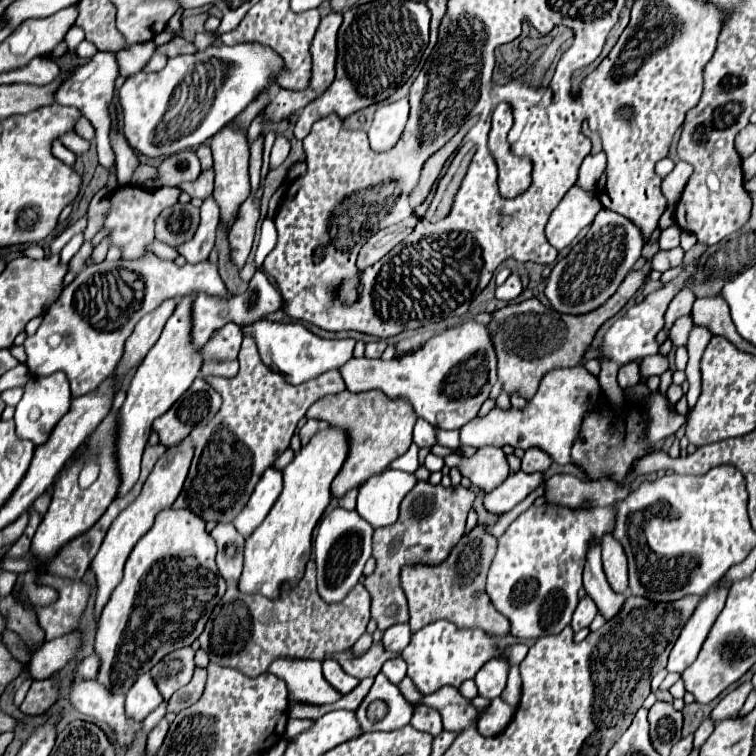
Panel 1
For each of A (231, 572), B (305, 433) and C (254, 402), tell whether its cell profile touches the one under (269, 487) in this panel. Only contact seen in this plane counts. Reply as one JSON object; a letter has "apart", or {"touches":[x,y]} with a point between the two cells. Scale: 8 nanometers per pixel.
{"A":{"touches":[238,531]},"B":"apart","C":{"touches":[250,493]}}

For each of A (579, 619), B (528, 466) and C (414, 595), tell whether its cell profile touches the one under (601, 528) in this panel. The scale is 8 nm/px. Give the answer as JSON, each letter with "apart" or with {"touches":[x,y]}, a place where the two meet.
{"A":{"touches":[573,612]},"B":"apart","C":{"touches":[488,593]}}

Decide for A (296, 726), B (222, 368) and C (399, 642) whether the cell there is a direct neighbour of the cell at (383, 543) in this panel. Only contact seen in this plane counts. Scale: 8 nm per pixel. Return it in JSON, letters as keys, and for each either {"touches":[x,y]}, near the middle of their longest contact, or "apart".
{"A":"apart","B":"apart","C":{"touches":[395,624]}}

